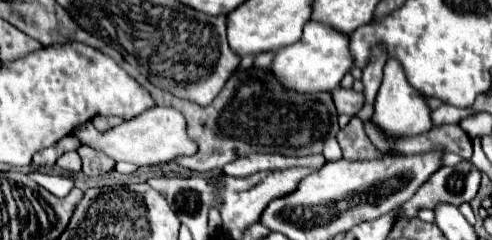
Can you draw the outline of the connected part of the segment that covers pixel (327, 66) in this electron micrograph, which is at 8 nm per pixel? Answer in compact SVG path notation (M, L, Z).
M308 21L304 25L300 41L278 49L270 65L272 73L276 73L276 79L282 85L288 85L288 89L296 89L298 93L322 93L336 89L340 87L340 81L350 67L352 55L348 49L348 35L332 31L328 25L320 25L316 21Z

